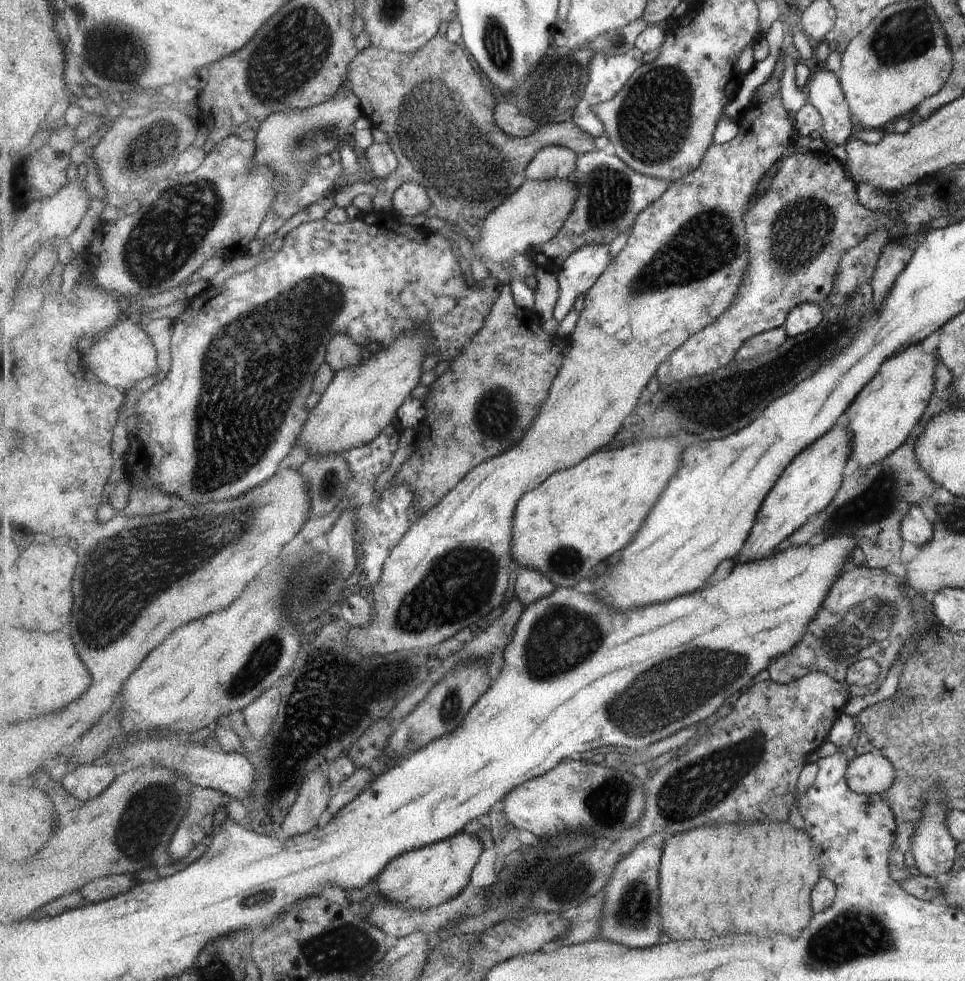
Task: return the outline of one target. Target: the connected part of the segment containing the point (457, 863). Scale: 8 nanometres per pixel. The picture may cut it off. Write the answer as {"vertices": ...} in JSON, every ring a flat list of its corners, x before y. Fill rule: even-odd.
{"vertices":[[461,832,450,839,401,855,378,876,377,888,381,895,402,909,437,907,467,888,483,849,484,844,478,837]]}

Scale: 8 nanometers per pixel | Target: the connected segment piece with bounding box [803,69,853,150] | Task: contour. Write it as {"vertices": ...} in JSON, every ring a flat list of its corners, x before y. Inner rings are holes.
{"vertices":[[821,69,809,76,803,91,808,103,819,112,822,127,818,132,828,146,837,146,851,136,853,126,847,100,842,92,836,73]]}

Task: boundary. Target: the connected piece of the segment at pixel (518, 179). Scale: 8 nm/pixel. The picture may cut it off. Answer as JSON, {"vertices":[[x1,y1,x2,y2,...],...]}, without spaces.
{"vertices":[[437,33,425,47,412,53,400,53,371,44,362,49,350,64,349,83,351,90,361,97,364,116,373,127,385,132,392,151,397,155,399,166,384,179,373,178,369,184,377,189,374,204,376,210,386,210,391,206,394,192,403,183,411,181,423,185,430,194,433,208,431,212,439,215,445,222,461,227,473,243,483,236,483,225,491,212,509,200,522,181,526,170,540,150,561,145,577,154,597,151,595,137,581,128,574,120,564,123,551,123,537,129,528,137,512,137,499,128,495,118,487,118,487,112,495,112,495,96,485,90,483,78,471,64,465,50,448,38]]}

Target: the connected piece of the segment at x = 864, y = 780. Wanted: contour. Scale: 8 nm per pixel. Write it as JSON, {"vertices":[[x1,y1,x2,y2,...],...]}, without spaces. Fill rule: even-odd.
{"vertices":[[873,750,848,761,845,779,854,794,882,796,893,782,894,770,883,755]]}

